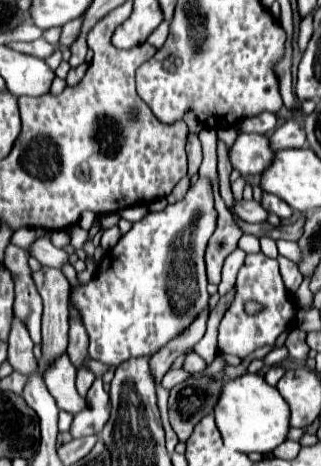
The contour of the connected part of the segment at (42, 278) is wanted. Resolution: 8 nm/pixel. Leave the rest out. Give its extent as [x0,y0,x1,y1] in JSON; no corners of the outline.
[32,266,70,376]

